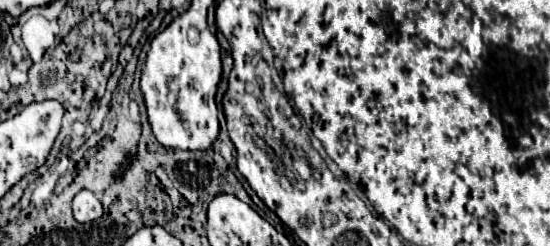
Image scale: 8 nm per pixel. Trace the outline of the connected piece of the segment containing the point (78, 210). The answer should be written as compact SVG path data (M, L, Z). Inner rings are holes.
M87 189L79 191L75 197L73 197L73 217L79 221L79 223L89 223L89 221L95 221L97 217L101 217L103 209L101 209L101 201Z

